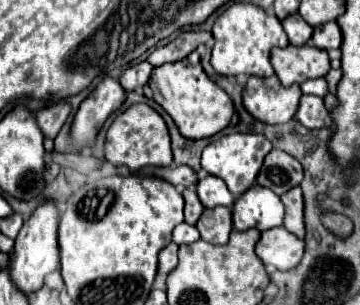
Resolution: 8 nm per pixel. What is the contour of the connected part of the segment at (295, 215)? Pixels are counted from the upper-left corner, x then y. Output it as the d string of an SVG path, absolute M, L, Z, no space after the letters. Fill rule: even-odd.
M301 186L291 188L287 194L281 196L283 204L285 204L285 222L283 226L295 234L297 238L305 238L305 223L304 223L304 200L301 196Z

